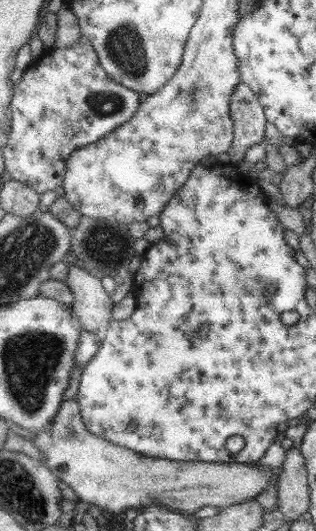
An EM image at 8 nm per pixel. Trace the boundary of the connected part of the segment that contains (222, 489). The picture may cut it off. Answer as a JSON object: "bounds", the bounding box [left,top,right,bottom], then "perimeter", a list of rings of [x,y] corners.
{"bounds":[36,400,280,515],"perimeter":[[[77,400],[65,401],[61,407],[60,413],[55,419],[55,422],[52,424],[52,428],[44,429],[38,431],[36,434],[36,446],[44,452],[48,466],[51,467],[51,470],[55,472],[59,478],[67,483],[75,492],[79,495],[80,502],[85,506],[90,506],[96,504],[102,510],[108,511],[111,514],[118,515],[122,513],[127,508],[136,508],[142,506],[166,506],[166,508],[172,508],[173,510],[182,511],[183,513],[194,514],[196,511],[200,510],[203,506],[216,506],[219,508],[224,508],[226,506],[238,504],[242,501],[248,501],[248,499],[257,498],[257,495],[260,494],[262,489],[265,489],[271,481],[275,481],[277,485],[277,478],[279,478],[280,468],[264,468],[264,466],[258,466],[257,463],[249,464],[238,464],[238,462],[178,462],[170,461],[166,459],[147,457],[143,454],[136,452],[135,450],[129,449],[125,446],[117,445],[116,443],[111,443],[108,439],[100,437],[100,435],[92,434],[92,431],[88,430],[88,425],[83,418],[83,408],[77,402]]]}

